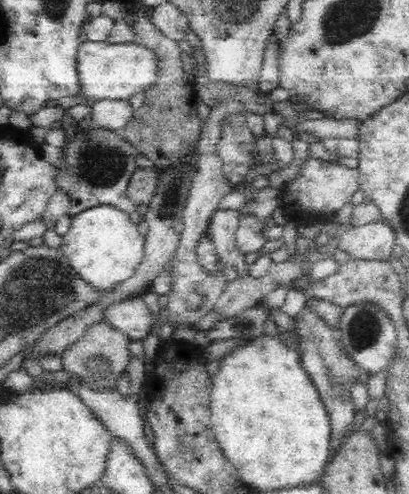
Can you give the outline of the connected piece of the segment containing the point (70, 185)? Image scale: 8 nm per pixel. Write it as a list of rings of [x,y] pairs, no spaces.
[[[71,121],[66,122],[64,127],[65,140],[64,144],[60,146],[58,164],[52,166],[52,181],[54,181],[57,192],[67,194],[70,200],[68,213],[73,218],[77,214],[83,213],[84,210],[110,205],[123,210],[132,219],[132,222],[138,224],[144,216],[137,210],[139,204],[130,200],[127,188],[132,175],[141,168],[138,165],[138,158],[144,156],[141,150],[128,140],[128,137],[123,134],[122,128],[108,128],[94,122],[82,126],[81,123]]]

